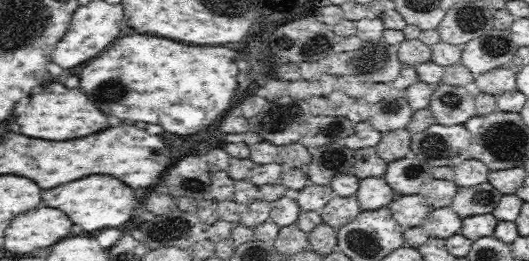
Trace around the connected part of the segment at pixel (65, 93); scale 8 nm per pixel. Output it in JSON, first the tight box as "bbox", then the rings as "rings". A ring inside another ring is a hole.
{"bbox":[18,83,110,141],"rings":[[[50,83],[48,87],[42,89],[42,93],[32,95],[24,115],[18,117],[18,125],[22,127],[24,135],[40,137],[40,139],[52,139],[52,141],[86,137],[86,135],[98,133],[100,129],[110,127],[108,117],[86,97],[84,91],[68,89],[62,83]]]}

